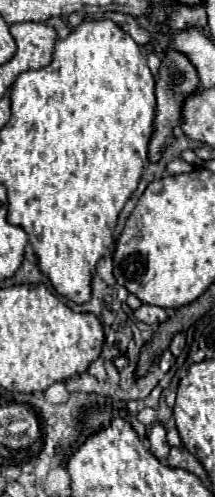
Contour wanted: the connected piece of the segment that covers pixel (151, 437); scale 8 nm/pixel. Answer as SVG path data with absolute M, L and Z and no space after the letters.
M160 422L154 424L154 428L148 434L148 446L150 446L152 454L158 460L166 460L166 456L170 452L170 444L166 440L166 428L164 428L164 424L160 424Z

